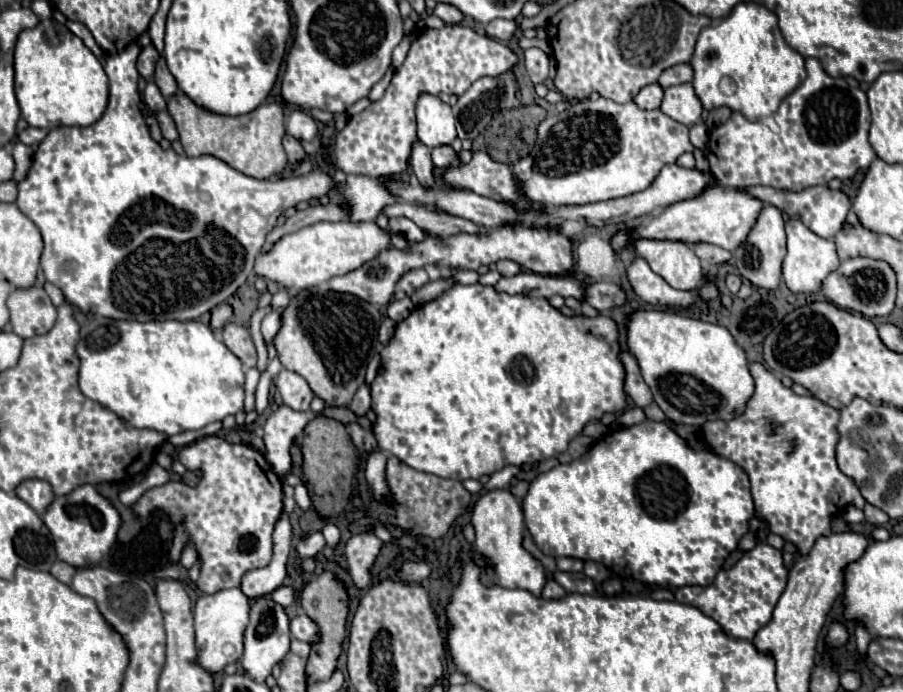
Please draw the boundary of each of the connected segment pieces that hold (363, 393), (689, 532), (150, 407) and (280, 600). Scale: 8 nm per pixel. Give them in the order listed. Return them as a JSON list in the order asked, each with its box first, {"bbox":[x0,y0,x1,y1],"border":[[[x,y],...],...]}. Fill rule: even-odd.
[{"bbox":[349,386,371,418],"border":[[[361,386],[357,392],[355,392],[355,396],[353,396],[353,402],[349,404],[349,408],[355,412],[355,416],[357,418],[361,418],[361,416],[367,416],[367,412],[369,412],[369,406],[371,404],[371,396],[369,396],[369,386]]]},{"bbox":[523,420,753,588],"border":[[[645,420],[641,424],[617,430],[613,434],[601,438],[581,458],[577,458],[569,464],[557,464],[549,472],[539,474],[531,482],[529,492],[523,498],[523,516],[525,516],[525,526],[529,528],[533,542],[547,556],[553,556],[553,558],[555,556],[571,556],[571,558],[579,558],[579,560],[595,560],[595,562],[605,564],[615,574],[621,574],[621,576],[631,574],[637,580],[647,582],[647,584],[675,586],[675,588],[691,586],[691,584],[707,586],[717,576],[717,570],[721,570],[723,560],[737,548],[739,538],[749,530],[747,522],[753,516],[753,498],[751,498],[751,492],[749,492],[749,478],[747,478],[747,474],[743,472],[741,466],[737,466],[737,464],[733,464],[733,462],[729,462],[729,460],[725,460],[725,458],[721,458],[713,452],[697,454],[687,446],[687,442],[681,436],[677,436],[663,422]]]},{"bbox":[77,316,243,436],"border":[[[95,316],[81,326],[77,356],[81,360],[81,392],[89,400],[115,412],[133,428],[149,428],[171,436],[183,430],[201,430],[211,422],[221,422],[225,416],[235,416],[243,408],[243,364],[221,340],[215,338],[213,330],[199,320],[135,322]]]},{"bbox":[271,588,295,608],"border":[[[277,588],[273,594],[271,594],[271,600],[273,602],[277,602],[279,606],[283,606],[283,608],[289,608],[293,602],[295,602],[295,596],[293,596],[295,592],[291,590],[291,588]]]}]

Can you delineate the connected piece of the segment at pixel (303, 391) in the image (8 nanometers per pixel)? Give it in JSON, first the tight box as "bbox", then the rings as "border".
{"bbox":[275,370,313,412],"border":[[[281,370],[279,376],[275,378],[275,386],[283,398],[283,402],[297,410],[297,412],[307,412],[309,404],[313,400],[313,392],[309,388],[309,384],[295,372],[291,370]]]}

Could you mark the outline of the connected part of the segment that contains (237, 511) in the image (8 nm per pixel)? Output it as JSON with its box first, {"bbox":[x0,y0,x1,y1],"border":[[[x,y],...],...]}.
{"bbox":[131,436,283,594],"border":[[[219,436],[201,438],[179,452],[179,460],[187,470],[203,470],[197,486],[167,482],[147,490],[131,508],[139,520],[153,510],[161,510],[175,524],[171,560],[179,562],[181,552],[191,544],[201,560],[197,588],[215,594],[225,588],[241,586],[245,572],[265,568],[273,556],[273,528],[283,512],[283,482],[261,452],[245,444],[229,444]]]}

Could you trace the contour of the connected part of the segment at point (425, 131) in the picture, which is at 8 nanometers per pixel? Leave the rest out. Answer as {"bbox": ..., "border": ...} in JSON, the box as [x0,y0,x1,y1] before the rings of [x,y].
{"bbox":[417,92,457,148],"border":[[[423,92],[417,98],[417,138],[429,148],[451,144],[457,136],[451,106],[445,104],[439,96]]]}

